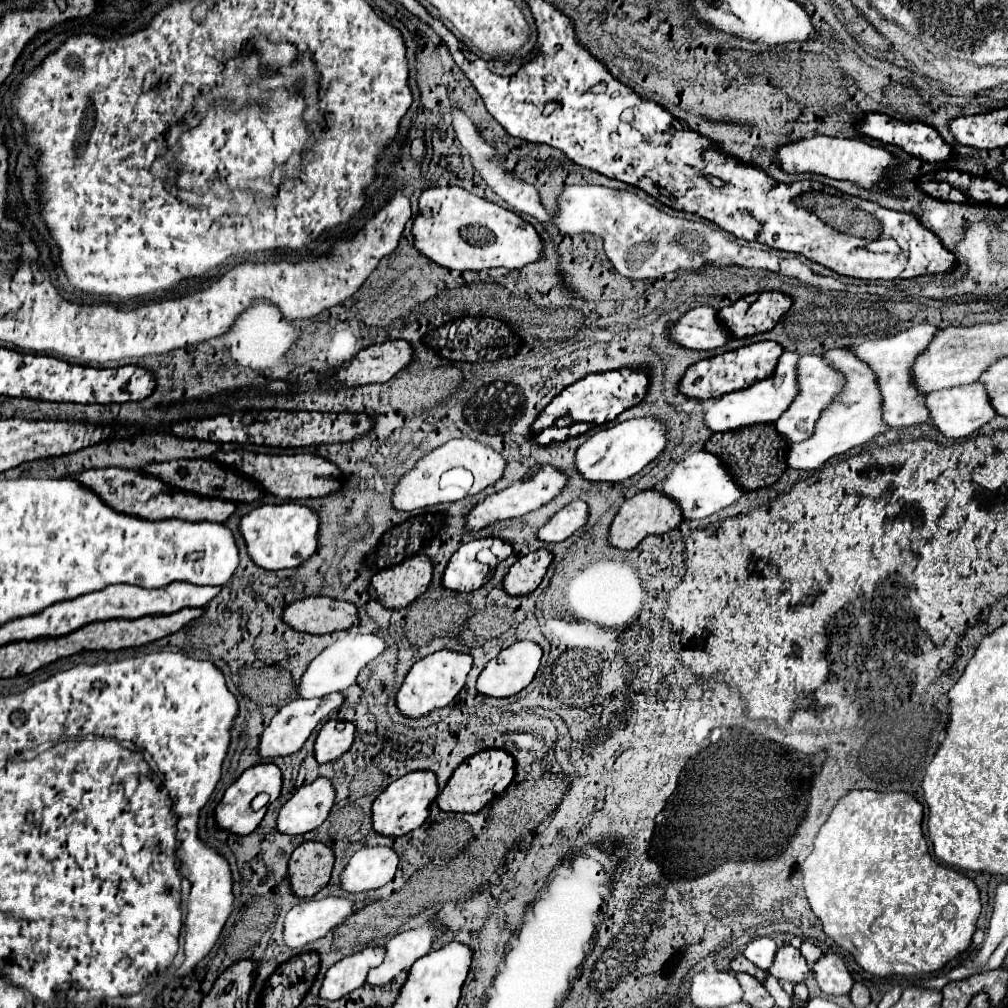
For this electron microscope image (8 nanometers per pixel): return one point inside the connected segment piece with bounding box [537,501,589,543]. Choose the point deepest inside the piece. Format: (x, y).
(562, 525)

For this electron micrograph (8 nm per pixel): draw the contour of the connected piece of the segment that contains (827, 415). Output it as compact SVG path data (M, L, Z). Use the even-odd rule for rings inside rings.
M831 349L825 353L825 357L835 369L845 375L847 385L843 389L843 395L837 397L837 401L833 401L819 417L813 437L791 445L787 455L787 465L791 469L819 469L833 455L845 453L847 445L865 445L877 435L883 435L891 429L889 425L883 425L883 401L879 401L879 387L875 385L875 373L871 373L871 367L863 365L863 361L859 361L859 357L855 357L855 353L849 349Z

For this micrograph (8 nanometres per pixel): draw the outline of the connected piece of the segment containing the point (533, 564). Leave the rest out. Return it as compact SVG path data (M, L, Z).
M547 549L533 551L521 557L505 577L505 591L509 595L529 595L543 581L547 567L553 561L553 553Z

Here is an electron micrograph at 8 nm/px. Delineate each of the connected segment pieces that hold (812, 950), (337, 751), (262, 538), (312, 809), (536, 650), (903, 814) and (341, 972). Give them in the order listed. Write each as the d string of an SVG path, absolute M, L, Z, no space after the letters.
M803 943L799 951L801 951L801 955L803 955L809 963L815 963L815 961L823 955L823 953L821 953L821 949L819 949L817 945L813 945L813 943Z
M327 721L315 741L315 759L319 763L335 761L347 753L355 741L355 725L349 721Z
M299 503L261 505L243 517L239 527L241 527L241 535L245 537L249 557L259 567L271 571L303 565L303 561L307 561L315 553L319 543L319 513Z
M319 777L303 785L279 811L277 829L289 835L301 835L317 829L335 805L335 787L329 779Z
M517 641L503 649L483 669L477 681L477 689L489 697L511 697L523 691L539 669L543 649L535 641Z
M849 791L833 807L815 839L813 853L803 865L805 893L813 913L823 923L823 931L849 951L867 973L877 977L919 975L941 969L969 947L981 913L981 897L975 883L963 873L931 861L921 821L923 805L911 793Z
M383 945L365 947L359 953L343 957L325 975L321 997L335 1001L359 989L367 981L367 971L383 961Z

